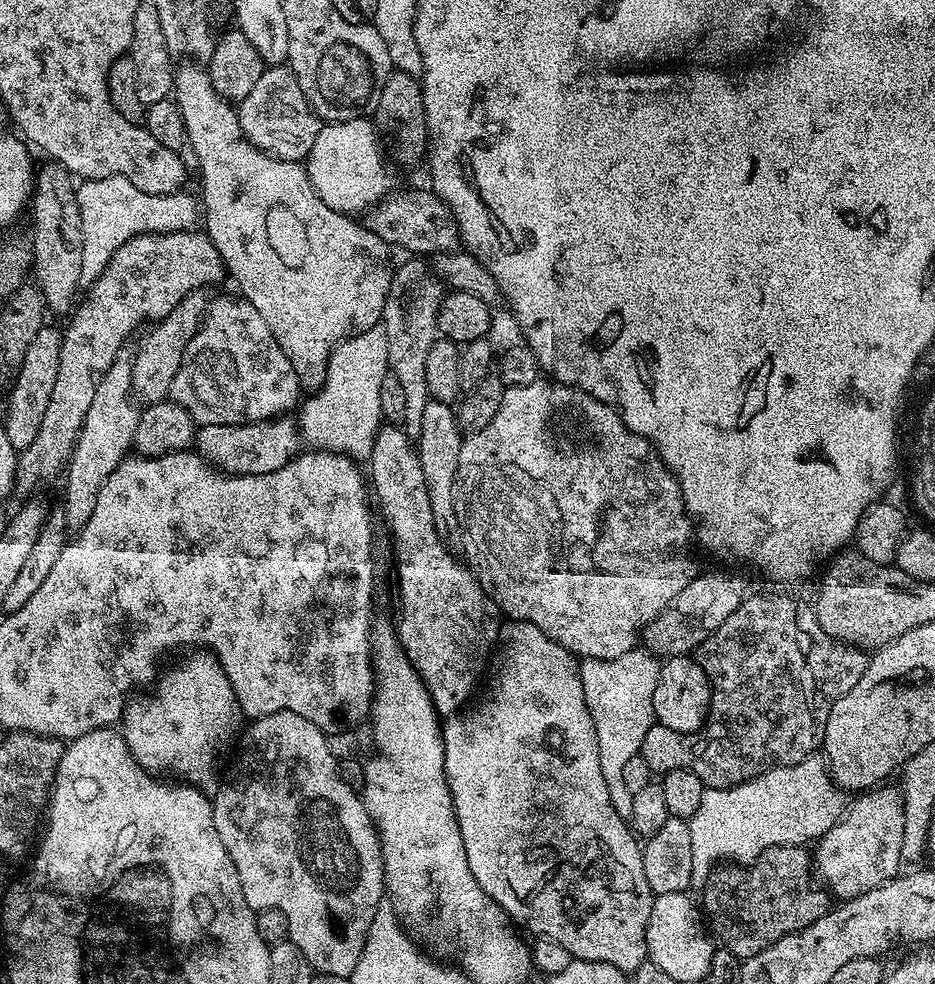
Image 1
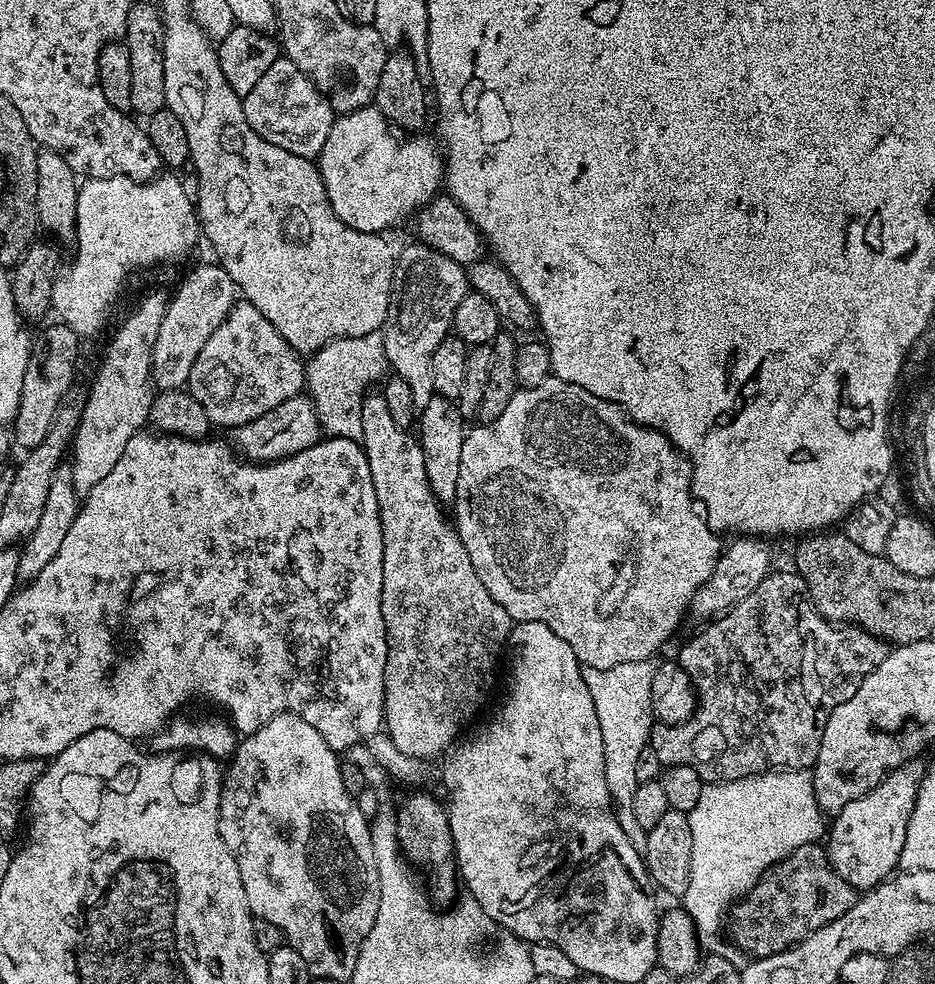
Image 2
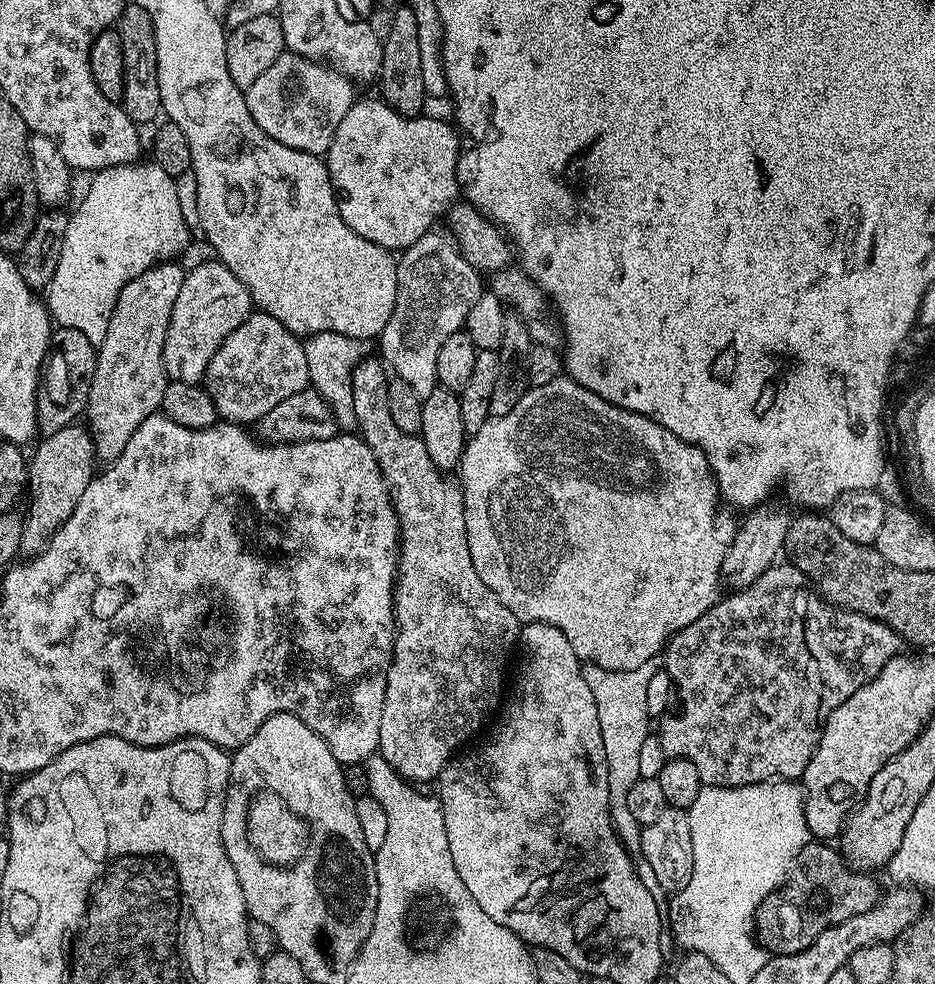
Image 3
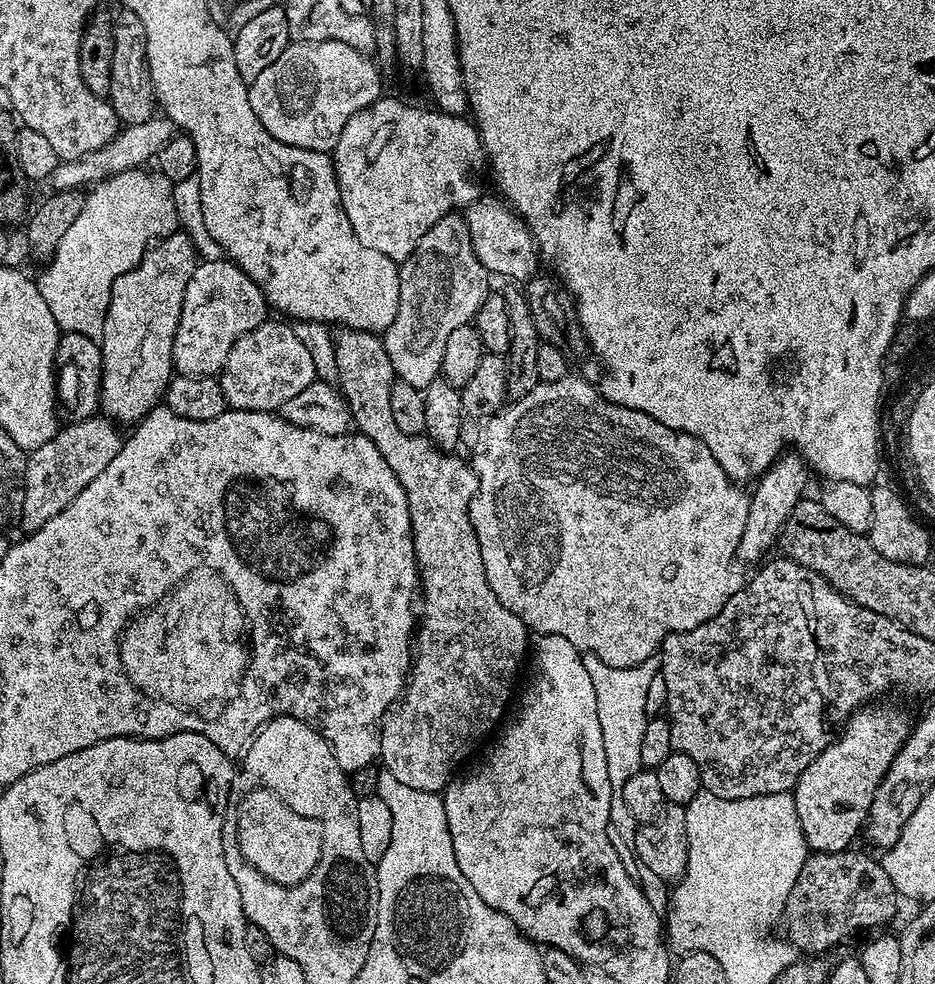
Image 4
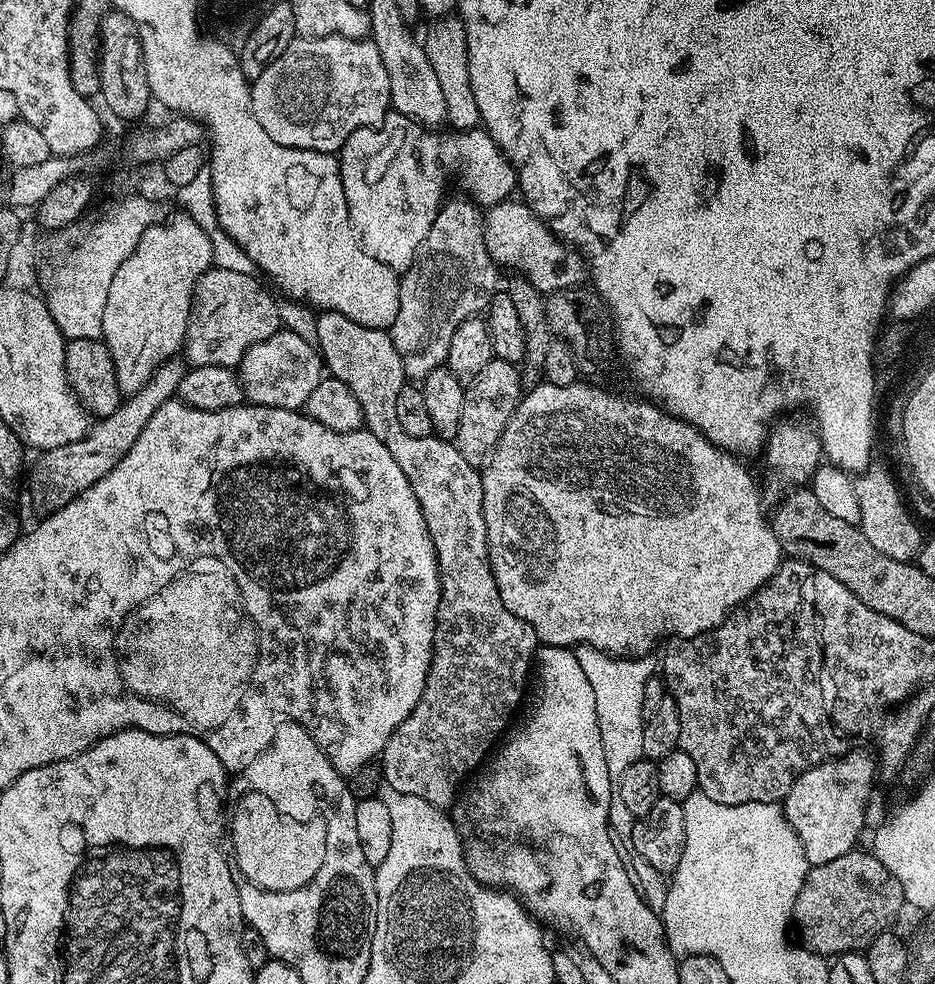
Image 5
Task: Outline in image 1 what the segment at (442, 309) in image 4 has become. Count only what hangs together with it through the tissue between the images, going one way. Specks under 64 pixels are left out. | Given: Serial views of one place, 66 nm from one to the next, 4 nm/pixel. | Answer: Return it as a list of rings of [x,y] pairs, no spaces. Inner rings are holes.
[[[408,258],[404,265],[397,267],[392,273],[390,290],[384,299],[384,315],[382,327],[386,330],[386,346],[388,347],[388,367],[391,375],[398,378],[398,383],[406,393],[406,418],[402,421],[402,427],[409,438],[419,437],[422,430],[422,410],[426,410],[430,399],[426,390],[426,354],[430,346],[438,338],[438,310],[440,303],[446,295],[445,285],[438,279],[431,267],[420,258]]]

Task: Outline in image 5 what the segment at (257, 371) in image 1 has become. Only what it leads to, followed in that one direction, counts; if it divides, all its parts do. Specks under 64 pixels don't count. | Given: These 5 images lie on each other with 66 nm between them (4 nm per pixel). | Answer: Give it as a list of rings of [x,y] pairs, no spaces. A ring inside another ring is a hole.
[[[281,330],[246,350],[238,365],[238,375],[247,403],[300,410],[322,378],[322,357],[313,341]]]

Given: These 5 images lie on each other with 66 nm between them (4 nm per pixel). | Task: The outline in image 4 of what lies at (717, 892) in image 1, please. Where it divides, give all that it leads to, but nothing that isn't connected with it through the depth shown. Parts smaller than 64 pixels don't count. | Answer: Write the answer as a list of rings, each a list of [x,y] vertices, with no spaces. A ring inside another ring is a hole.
[[[856,851],[812,852],[806,858],[806,862],[802,866],[802,874],[798,878],[794,890],[788,896],[782,917],[782,929],[784,928],[785,932],[783,935],[797,953],[824,954],[820,952],[830,951],[835,944],[842,943],[847,936],[852,936],[855,932],[864,932],[867,928],[883,929],[880,927],[887,920],[895,918],[898,893],[894,882],[890,882],[889,869],[883,868],[878,861],[871,860],[870,857],[863,856],[862,853]]]

